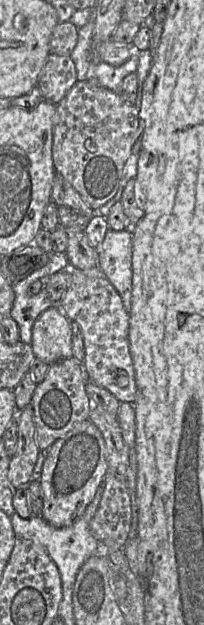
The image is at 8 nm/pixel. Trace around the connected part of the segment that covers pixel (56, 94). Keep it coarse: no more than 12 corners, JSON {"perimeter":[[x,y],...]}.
{"perimeter":[[49,53],[38,78],[57,104],[76,83],[70,55]]}

